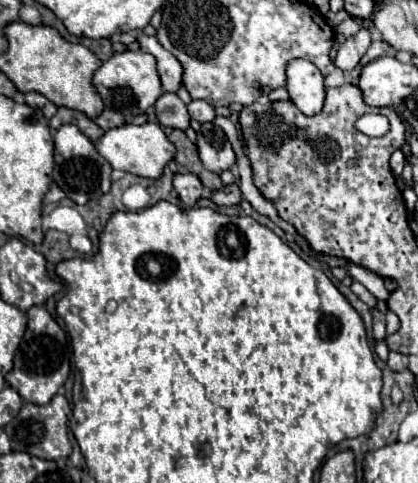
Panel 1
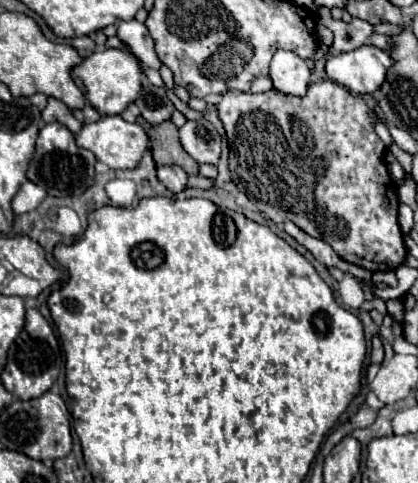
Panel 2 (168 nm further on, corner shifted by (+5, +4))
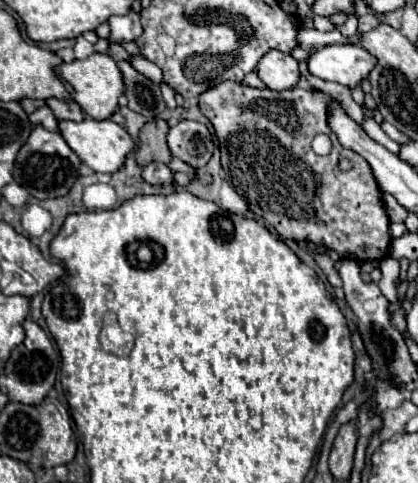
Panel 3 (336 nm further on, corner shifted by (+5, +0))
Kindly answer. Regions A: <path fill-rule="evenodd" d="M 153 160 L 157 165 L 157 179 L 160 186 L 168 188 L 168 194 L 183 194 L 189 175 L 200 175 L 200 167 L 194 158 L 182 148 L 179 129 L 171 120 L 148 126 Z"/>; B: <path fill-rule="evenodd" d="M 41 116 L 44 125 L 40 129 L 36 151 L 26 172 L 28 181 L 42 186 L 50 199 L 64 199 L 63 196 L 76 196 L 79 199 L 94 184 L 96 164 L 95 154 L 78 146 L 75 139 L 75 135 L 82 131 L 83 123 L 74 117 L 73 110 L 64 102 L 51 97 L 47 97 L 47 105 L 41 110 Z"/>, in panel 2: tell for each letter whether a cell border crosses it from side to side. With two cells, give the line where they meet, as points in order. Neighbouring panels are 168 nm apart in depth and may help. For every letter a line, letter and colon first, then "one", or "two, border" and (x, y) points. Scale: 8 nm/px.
A: two, border (157, 165), (173, 163), (182, 167), (189, 174)
B: two, border (44, 124), (53, 120), (59, 121), (75, 134)

